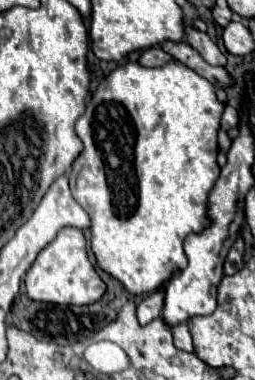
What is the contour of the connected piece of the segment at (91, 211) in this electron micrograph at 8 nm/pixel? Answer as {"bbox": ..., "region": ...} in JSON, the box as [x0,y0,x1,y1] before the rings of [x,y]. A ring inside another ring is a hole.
{"bbox":[72,60,224,298],"region":[[[176,60],[160,68],[144,68],[138,62],[128,62],[112,70],[98,84],[86,104],[86,112],[76,122],[76,134],[84,150],[72,164],[72,194],[92,220],[90,248],[96,264],[132,296],[144,298],[160,290],[176,272],[184,270],[186,254],[182,244],[186,236],[210,226],[208,196],[220,176],[216,136],[222,112],[224,104],[216,98],[214,86],[188,66]]]}

